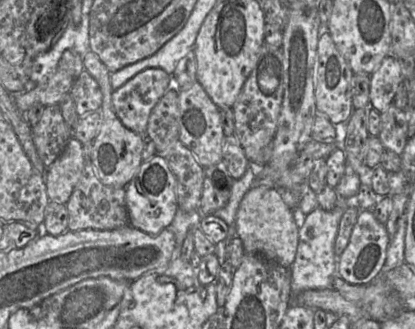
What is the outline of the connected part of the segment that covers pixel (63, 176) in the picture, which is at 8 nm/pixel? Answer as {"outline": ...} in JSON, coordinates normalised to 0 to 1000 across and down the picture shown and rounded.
{"outline":[[[171,416],[145,474],[106,529],[113,590],[123,614],[159,620],[202,514],[200,444]]]}

